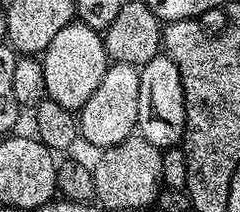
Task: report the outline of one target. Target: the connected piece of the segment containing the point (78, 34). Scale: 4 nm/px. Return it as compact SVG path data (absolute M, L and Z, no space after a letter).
M77 20L69 22L60 28L60 32L56 32L52 44L48 44L48 48L42 51L40 61L44 68L47 98L56 100L56 104L75 112L88 104L88 96L92 96L92 92L96 92L96 87L100 85L100 80L104 80L108 65L102 34Z

